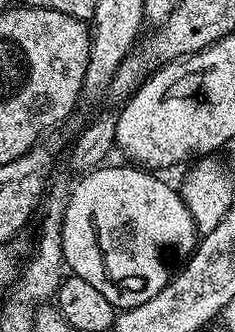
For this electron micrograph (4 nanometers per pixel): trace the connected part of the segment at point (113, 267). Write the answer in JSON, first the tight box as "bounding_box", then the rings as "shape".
{"bounding_box":[62,166,198,310],"shape":[[[127,166],[128,168],[108,167],[93,168],[91,172],[83,173],[77,179],[80,181],[76,185],[71,185],[68,193],[68,205],[64,211],[64,221],[62,222],[62,250],[64,251],[64,263],[70,269],[71,275],[78,278],[86,278],[86,282],[90,282],[90,286],[96,287],[117,310],[123,310],[134,306],[142,306],[142,302],[150,302],[150,298],[154,298],[154,294],[158,294],[158,290],[165,288],[174,275],[172,263],[176,259],[180,259],[180,262],[187,261],[188,257],[196,251],[198,233],[196,231],[196,223],[190,218],[190,210],[186,210],[184,200],[173,185],[171,188],[166,181],[159,180],[156,177],[159,175],[139,166]]]}

